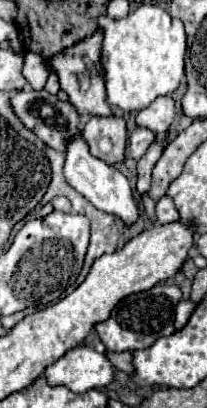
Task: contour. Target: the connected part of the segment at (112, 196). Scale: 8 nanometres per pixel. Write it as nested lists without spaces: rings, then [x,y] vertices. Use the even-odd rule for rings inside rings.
[[[76,134],[72,140],[68,140],[66,144],[66,164],[64,164],[64,176],[68,180],[68,184],[78,190],[86,200],[90,200],[96,208],[110,212],[118,218],[122,218],[126,224],[136,222],[138,218],[138,208],[136,202],[132,198],[132,190],[128,184],[128,178],[124,174],[120,174],[114,166],[108,166],[104,160],[96,158],[90,154],[86,140],[82,138],[82,134]]]

